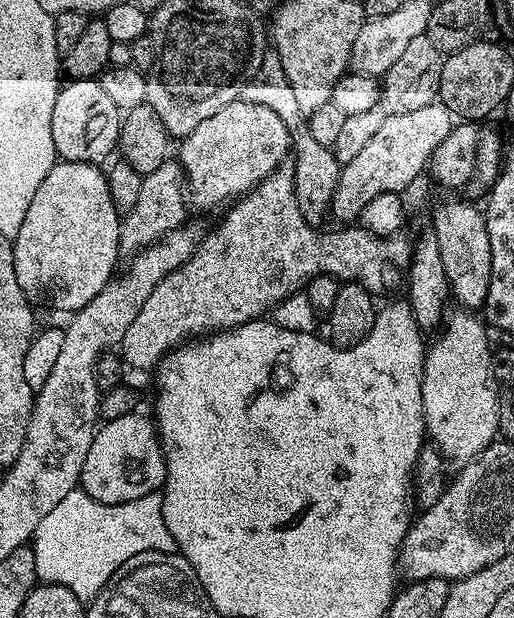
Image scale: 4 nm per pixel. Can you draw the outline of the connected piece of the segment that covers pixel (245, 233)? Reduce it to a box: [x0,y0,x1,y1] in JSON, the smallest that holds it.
[121,158,412,371]

